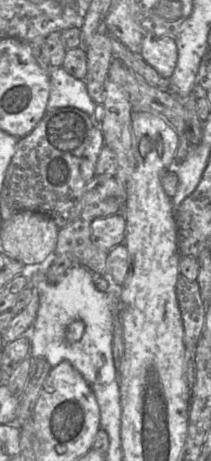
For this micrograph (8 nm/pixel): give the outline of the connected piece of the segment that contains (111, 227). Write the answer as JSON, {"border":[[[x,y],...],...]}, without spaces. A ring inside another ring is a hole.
{"border":[[[123,213],[95,218],[91,223],[91,240],[102,251],[109,252],[123,244],[126,235],[126,219]]]}

